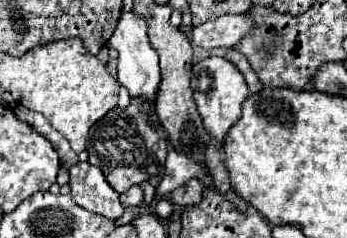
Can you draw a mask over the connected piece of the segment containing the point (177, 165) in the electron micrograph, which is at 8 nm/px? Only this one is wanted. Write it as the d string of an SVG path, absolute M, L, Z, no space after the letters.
M170 150L168 160L166 160L166 174L160 182L160 186L156 188L156 200L168 196L170 192L174 192L178 186L184 186L186 180L190 178L198 178L200 168L196 162L192 162L188 156Z

